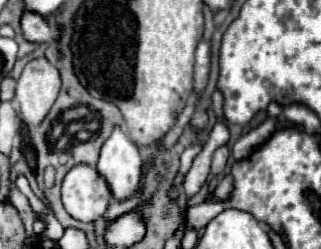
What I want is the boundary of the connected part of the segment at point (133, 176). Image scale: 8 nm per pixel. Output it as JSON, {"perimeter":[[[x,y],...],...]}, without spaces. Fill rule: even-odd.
{"perimeter":[[[115,127],[111,137],[103,143],[97,171],[107,179],[115,201],[125,201],[137,189],[141,177],[139,149],[121,127]]]}

